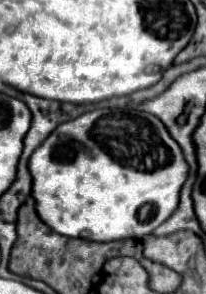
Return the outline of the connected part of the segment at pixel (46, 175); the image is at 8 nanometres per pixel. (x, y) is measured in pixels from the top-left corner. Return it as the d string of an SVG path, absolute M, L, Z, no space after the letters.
M93 109L77 119L61 123L31 155L29 171L33 177L33 197L39 217L57 233L89 241L143 239L165 223L179 205L179 191L189 177L183 151L161 119L127 109Z

